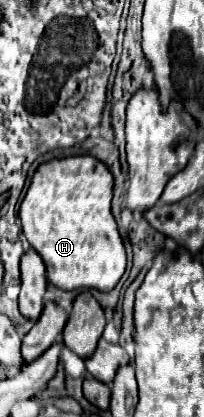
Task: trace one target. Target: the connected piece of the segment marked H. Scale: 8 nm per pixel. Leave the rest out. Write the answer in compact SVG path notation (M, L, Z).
M76 155L54 159L42 163L32 177L32 183L26 191L26 197L20 205L18 217L22 223L22 233L28 243L40 253L48 281L64 291L72 289L98 289L100 293L108 293L116 287L126 269L126 251L118 233L118 225L110 213L112 201L112 175L106 165L90 155Z

